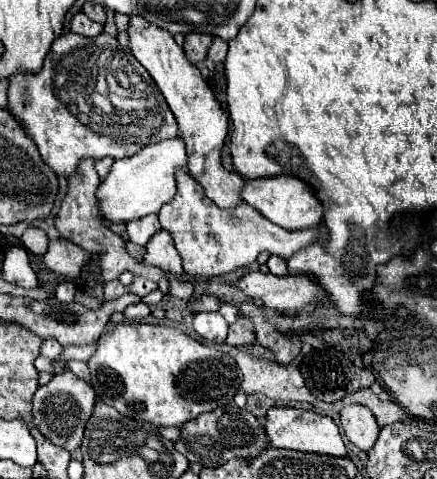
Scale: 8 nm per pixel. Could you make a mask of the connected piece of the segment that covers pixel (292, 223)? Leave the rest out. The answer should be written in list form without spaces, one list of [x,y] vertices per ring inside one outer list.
[[[292,175],[252,179],[252,181],[246,183],[246,187],[242,191],[242,199],[248,205],[256,207],[274,225],[280,225],[288,231],[316,227],[316,223],[320,223],[322,215],[324,215],[324,207],[322,207],[322,203],[318,203],[318,197],[314,195],[312,187],[308,183],[302,183],[302,179],[292,177]]]

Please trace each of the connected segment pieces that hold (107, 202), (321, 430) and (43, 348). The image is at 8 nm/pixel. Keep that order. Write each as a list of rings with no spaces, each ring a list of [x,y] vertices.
[[[182,137],[166,139],[148,147],[142,147],[136,155],[124,157],[114,161],[108,179],[104,179],[98,187],[98,203],[100,213],[104,219],[110,221],[132,221],[150,213],[158,213],[162,205],[170,203],[176,193],[176,169],[182,169],[188,173],[186,167],[186,145],[182,143]]]
[[[272,407],[268,409],[264,417],[264,429],[266,437],[270,441],[270,447],[282,447],[282,449],[296,449],[296,451],[310,451],[310,453],[324,453],[324,455],[346,455],[344,441],[340,437],[338,425],[324,415],[292,409],[292,407]]]
[[[44,339],[42,345],[40,345],[40,355],[46,357],[46,359],[50,359],[50,361],[58,359],[60,357],[60,351],[62,349],[60,349],[60,343],[56,339]]]

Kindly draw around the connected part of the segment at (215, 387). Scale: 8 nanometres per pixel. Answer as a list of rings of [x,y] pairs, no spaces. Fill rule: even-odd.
[[[146,323],[120,325],[102,333],[88,367],[100,401],[156,427],[182,427],[200,413],[228,405],[242,381],[232,355],[206,347],[180,329]]]

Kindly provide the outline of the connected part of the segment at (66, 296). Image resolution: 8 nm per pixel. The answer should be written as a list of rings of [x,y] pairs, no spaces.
[[[64,281],[56,287],[56,299],[60,303],[70,303],[74,301],[74,293],[76,293],[76,285],[72,281]]]

